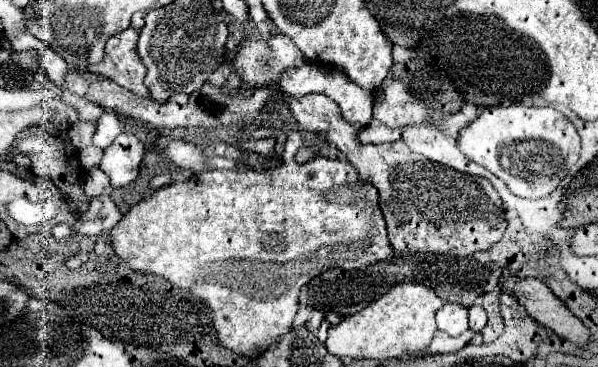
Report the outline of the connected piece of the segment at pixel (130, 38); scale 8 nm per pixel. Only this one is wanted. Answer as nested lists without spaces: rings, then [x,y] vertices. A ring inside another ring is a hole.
[[[129,26],[119,36],[107,40],[105,60],[101,64],[89,66],[87,70],[99,76],[107,76],[115,84],[131,90],[141,98],[149,98],[147,86],[143,84],[147,68],[137,56],[137,40],[139,40],[139,30]]]

